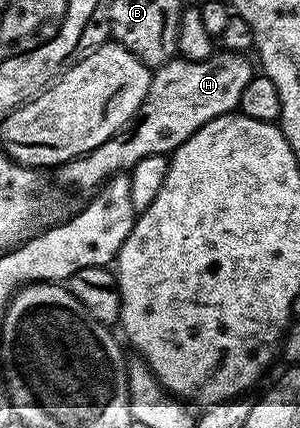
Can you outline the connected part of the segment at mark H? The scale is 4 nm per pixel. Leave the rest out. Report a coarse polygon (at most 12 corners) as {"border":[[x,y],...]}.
{"border":[[244,53],[155,68],[130,130],[58,168],[95,192],[142,157],[168,155],[235,112]]}

